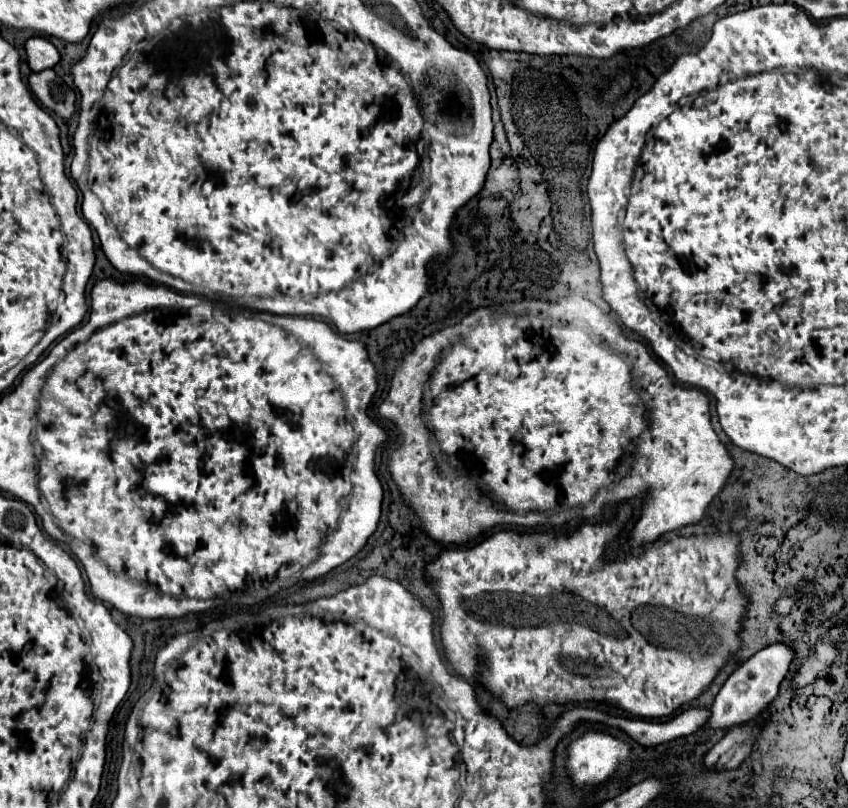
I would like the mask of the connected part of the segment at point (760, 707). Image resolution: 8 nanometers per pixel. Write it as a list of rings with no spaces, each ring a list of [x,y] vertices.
[[[773,643],[773,645],[757,651],[745,663],[741,663],[729,675],[729,679],[725,681],[725,685],[717,693],[717,697],[711,705],[711,717],[709,717],[707,725],[713,729],[725,729],[725,727],[733,727],[733,725],[751,721],[757,715],[761,715],[769,707],[769,703],[777,697],[779,685],[785,679],[789,665],[795,659],[795,655],[797,655],[797,649],[793,645]]]

